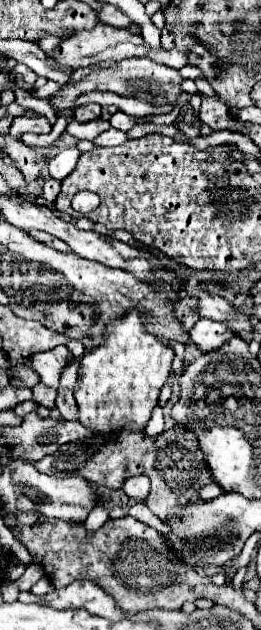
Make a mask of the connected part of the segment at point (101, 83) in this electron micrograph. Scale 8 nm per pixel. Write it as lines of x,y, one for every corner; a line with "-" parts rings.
127,59
121,63
115,63
113,67
105,67
105,69
97,69
91,71
87,77
83,77
77,83
65,85
61,87
53,97
49,97
49,105
55,111
63,111
63,109
73,109
75,107
75,99
81,93
89,93
89,91
111,91
117,95
125,95
125,97
137,97
137,99
145,99
155,107
161,107
165,103
177,107
179,101
179,93
181,93
181,81
183,77
179,75
179,71
163,67
151,59

